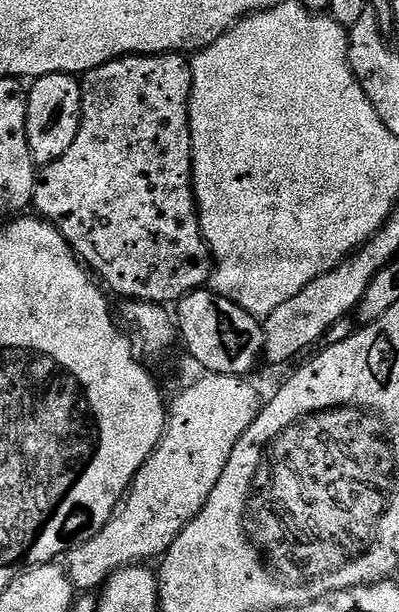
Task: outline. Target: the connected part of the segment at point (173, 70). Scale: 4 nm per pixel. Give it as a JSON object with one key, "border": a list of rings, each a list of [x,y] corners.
{"border":[[[166,54],[164,56],[120,56],[118,60],[112,60],[103,66],[99,66],[95,70],[84,73],[84,75],[80,77],[80,82],[81,125],[79,126],[79,134],[75,134],[75,142],[71,142],[71,147],[67,149],[67,154],[63,154],[63,158],[59,158],[55,162],[46,164],[40,169],[38,182],[36,186],[33,187],[32,207],[35,209],[36,215],[40,217],[40,219],[48,220],[53,227],[61,231],[63,238],[68,242],[69,247],[72,248],[77,259],[80,260],[82,264],[92,269],[95,273],[96,279],[100,281],[100,283],[104,285],[104,287],[108,289],[114,297],[116,297],[115,295],[125,296],[121,298],[124,298],[129,302],[143,300],[147,304],[159,304],[162,306],[172,305],[174,302],[183,299],[188,292],[195,292],[198,288],[206,287],[206,285],[210,283],[211,273],[215,267],[215,261],[210,253],[209,244],[203,238],[203,234],[201,233],[201,223],[197,217],[197,199],[193,197],[193,143],[191,142],[191,130],[189,129],[189,95],[193,89],[192,63],[181,54]]]}

